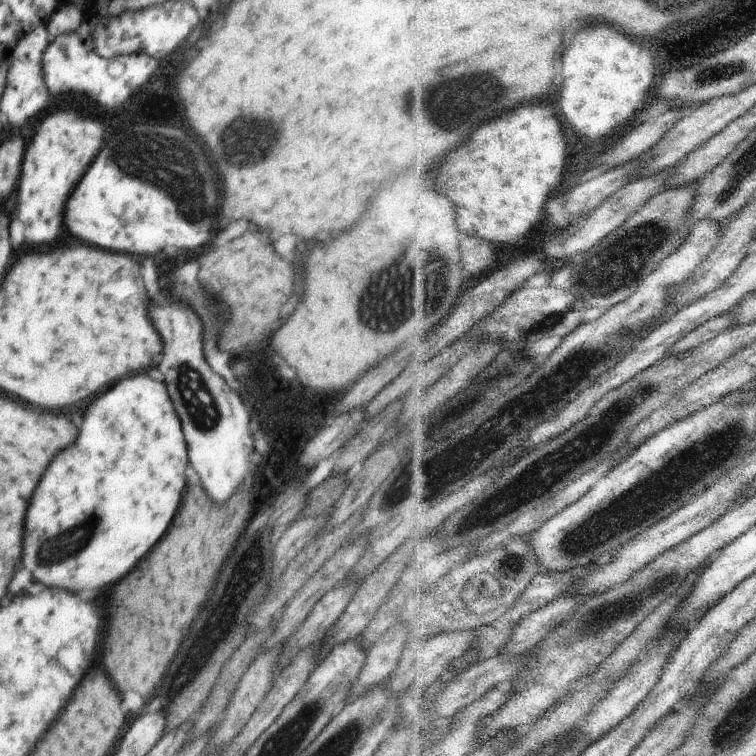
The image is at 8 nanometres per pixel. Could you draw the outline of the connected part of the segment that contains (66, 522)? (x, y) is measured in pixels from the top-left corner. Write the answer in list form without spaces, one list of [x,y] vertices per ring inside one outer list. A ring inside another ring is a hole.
[[[148,374],[120,380],[86,408],[80,438],[68,452],[62,450],[44,472],[28,508],[22,566],[32,570],[34,580],[46,586],[76,592],[102,590],[118,582],[154,548],[172,524],[186,490],[186,468],[188,444],[164,382],[156,382]]]

